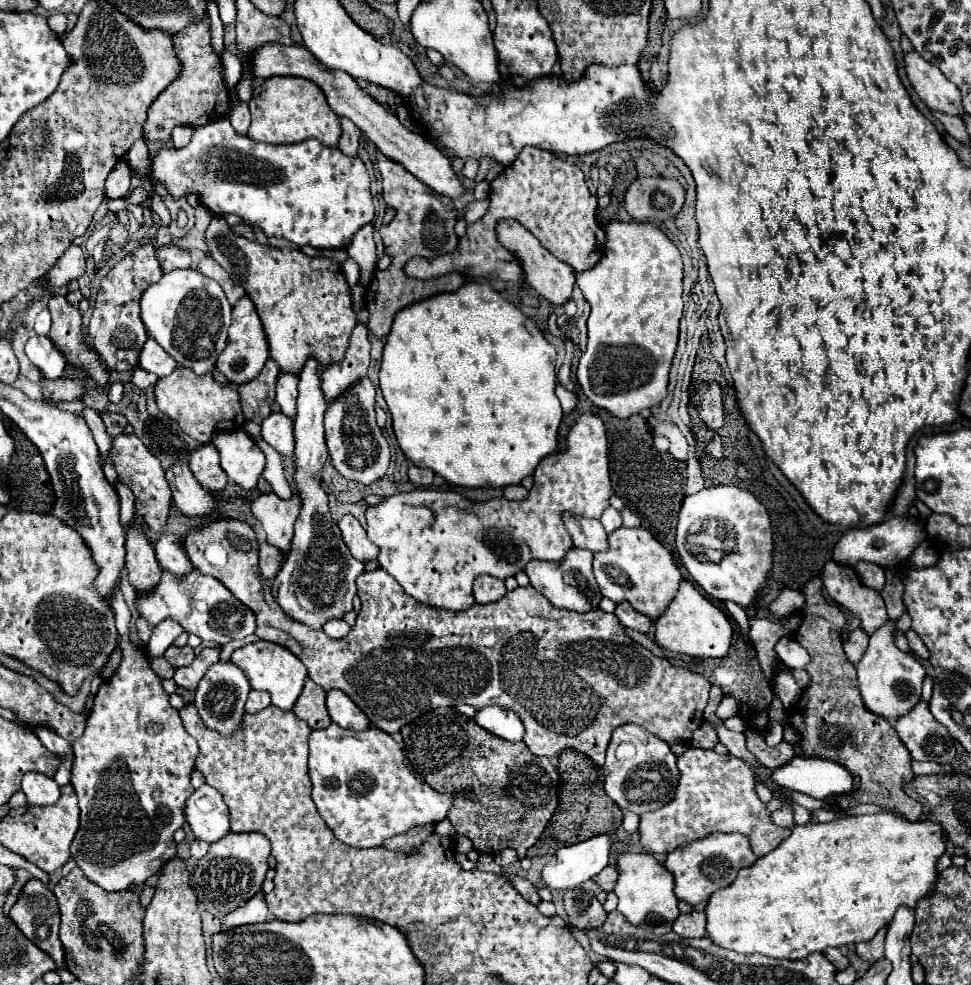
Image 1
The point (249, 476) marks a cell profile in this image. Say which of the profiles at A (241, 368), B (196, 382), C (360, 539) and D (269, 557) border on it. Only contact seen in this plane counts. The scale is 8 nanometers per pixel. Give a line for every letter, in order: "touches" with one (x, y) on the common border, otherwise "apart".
A: apart
B: touches (222, 430)
C: apart
D: apart

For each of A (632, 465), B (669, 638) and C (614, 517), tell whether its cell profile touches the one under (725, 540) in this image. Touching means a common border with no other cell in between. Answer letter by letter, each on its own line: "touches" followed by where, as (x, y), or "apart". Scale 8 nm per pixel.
A: touches (678, 520)
B: touches (702, 591)
C: apart

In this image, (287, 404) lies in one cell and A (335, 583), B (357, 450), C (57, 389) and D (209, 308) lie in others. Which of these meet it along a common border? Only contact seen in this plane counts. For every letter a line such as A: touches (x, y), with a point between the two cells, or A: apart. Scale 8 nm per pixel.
A: touches (297, 397)
B: apart
C: apart
D: apart

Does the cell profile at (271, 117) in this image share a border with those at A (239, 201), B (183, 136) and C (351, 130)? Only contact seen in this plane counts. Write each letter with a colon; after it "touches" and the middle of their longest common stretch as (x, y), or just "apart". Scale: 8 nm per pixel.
A: touches (290, 143)
B: apart
C: touches (341, 131)

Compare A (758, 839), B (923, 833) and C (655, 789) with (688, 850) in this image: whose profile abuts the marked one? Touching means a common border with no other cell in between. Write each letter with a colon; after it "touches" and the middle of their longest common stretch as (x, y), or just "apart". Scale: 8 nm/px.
A: touches (719, 832)
B: touches (732, 880)
C: apart

